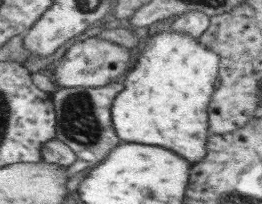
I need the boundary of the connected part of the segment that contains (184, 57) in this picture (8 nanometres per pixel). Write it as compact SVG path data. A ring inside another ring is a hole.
M168 29L152 35L146 46L143 46L143 50L135 62L132 70L126 72L125 76L125 89L115 98L115 104L113 105L113 122L115 123L116 133L119 134L119 138L122 142L134 142L150 146L162 146L166 150L174 150L174 154L182 154L182 158L186 158L188 162L195 165L198 162L203 162L208 154L208 106L210 106L210 100L212 100L212 94L216 92L216 88L221 80L218 78L218 74L221 74L221 56L216 51L210 50L207 46L204 46L200 39L191 37L191 34L175 31L174 29Z

